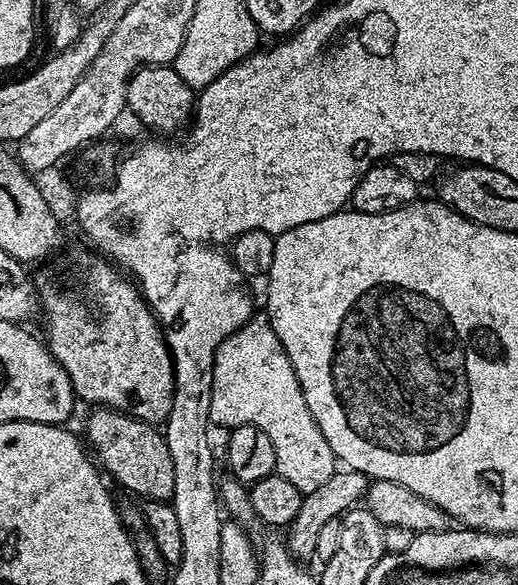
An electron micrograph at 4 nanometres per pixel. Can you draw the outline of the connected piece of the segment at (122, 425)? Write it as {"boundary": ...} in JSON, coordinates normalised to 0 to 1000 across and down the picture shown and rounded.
{"boundary":[[[187,694],[170,709],[170,750],[166,757],[180,773],[193,776],[191,790],[201,790],[199,803],[218,812],[236,831],[263,846],[272,846],[272,855],[313,853],[330,855],[336,843],[336,788],[328,781],[328,768],[317,752],[315,735],[307,728],[261,716],[257,709],[241,709],[236,703],[220,703],[214,696]]]}

